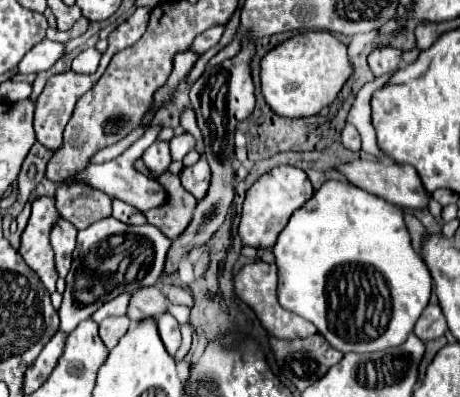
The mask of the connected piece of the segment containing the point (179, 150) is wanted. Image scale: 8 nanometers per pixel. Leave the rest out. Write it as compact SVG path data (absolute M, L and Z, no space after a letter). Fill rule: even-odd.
M183 133L171 139L171 157L175 161L181 161L191 149L195 149L195 137L191 133Z

